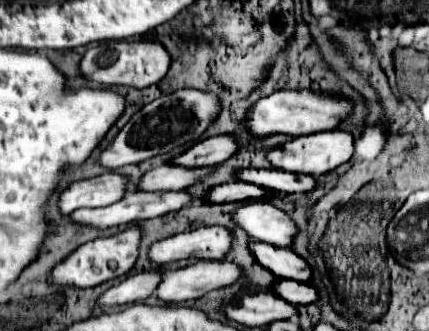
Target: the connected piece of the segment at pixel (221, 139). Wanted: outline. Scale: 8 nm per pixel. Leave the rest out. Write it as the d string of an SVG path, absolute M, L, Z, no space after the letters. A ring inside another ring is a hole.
M219 135L195 141L187 151L169 159L169 165L181 163L183 167L211 167L229 159L237 151L237 143L231 135Z

